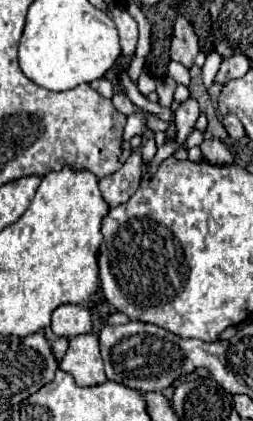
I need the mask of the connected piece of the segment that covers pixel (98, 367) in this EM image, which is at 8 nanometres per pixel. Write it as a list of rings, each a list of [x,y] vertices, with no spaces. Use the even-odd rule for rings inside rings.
[[[92,333],[70,339],[68,351],[60,361],[60,369],[70,373],[80,387],[90,387],[106,381],[104,363],[98,349],[98,337]]]

